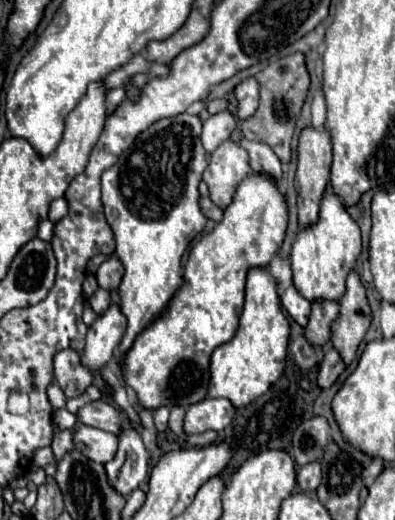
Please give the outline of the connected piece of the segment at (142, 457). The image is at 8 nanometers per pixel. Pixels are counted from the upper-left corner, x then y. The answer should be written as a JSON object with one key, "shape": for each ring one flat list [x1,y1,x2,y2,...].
{"shape":[[136,429,122,431,118,437,118,453,106,463,110,485,120,495,130,495,148,477,148,451]]}

